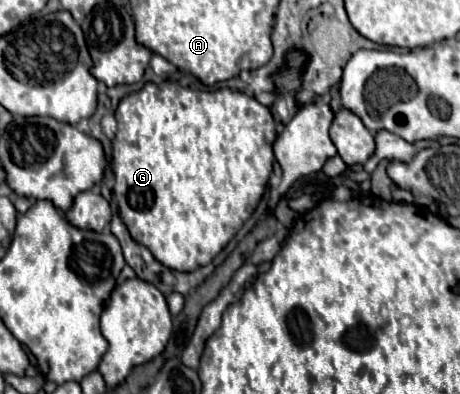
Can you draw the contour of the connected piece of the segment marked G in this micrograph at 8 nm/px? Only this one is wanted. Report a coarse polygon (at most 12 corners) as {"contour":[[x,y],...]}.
{"contour":[[147,82],[119,102],[115,200],[189,272],[265,192],[271,110]]}

